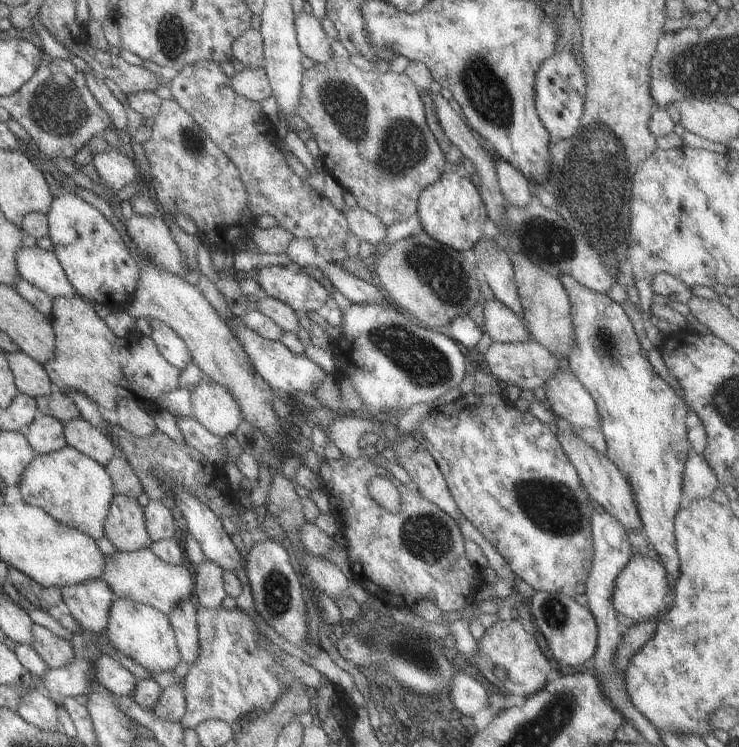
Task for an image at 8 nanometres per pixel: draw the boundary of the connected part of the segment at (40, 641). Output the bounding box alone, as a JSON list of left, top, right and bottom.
[30,626,74,669]

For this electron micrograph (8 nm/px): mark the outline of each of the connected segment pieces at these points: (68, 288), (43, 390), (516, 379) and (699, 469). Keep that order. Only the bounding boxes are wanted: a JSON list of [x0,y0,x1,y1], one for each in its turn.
[[16,247,76,298],[6,351,54,399],[483,339,562,390],[681,450,719,506]]

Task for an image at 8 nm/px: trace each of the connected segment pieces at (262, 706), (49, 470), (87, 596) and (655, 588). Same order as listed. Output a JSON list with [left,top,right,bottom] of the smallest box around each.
[[179,606,288,730],[18,447,115,539],[60,578,115,634],[612,555,672,623]]

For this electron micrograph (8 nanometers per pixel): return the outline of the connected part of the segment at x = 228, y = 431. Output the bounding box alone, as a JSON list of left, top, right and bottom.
[191,381,242,438]

